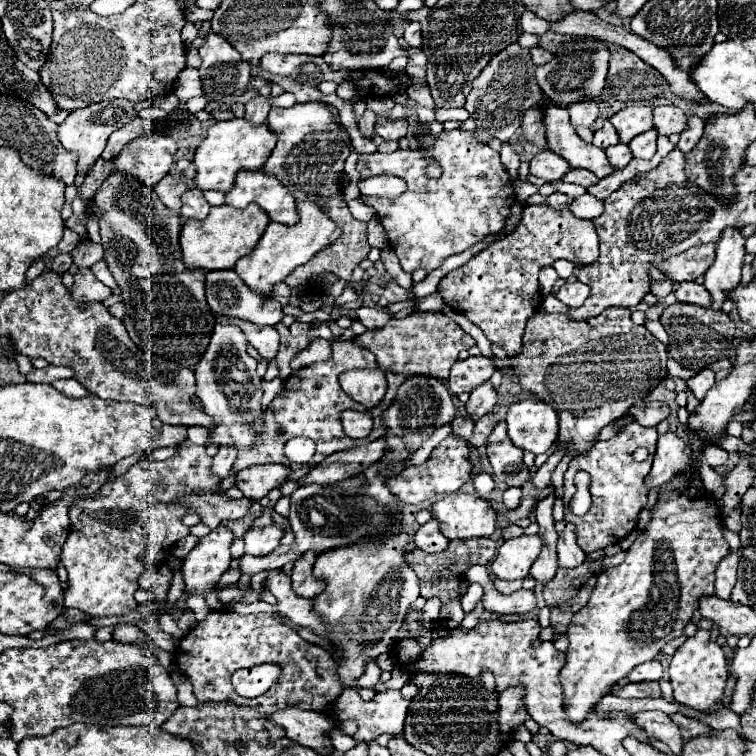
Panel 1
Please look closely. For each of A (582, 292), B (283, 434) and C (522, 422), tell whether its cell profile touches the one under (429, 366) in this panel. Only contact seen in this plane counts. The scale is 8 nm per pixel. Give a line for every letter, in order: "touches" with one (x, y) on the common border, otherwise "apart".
A: apart
B: touches (368, 349)
C: apart

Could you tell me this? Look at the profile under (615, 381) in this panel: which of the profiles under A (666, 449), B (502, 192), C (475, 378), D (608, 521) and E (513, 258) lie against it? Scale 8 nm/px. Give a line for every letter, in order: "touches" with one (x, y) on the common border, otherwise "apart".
A: apart
B: apart
C: apart
D: touches (585, 452)
E: touches (523, 335)

